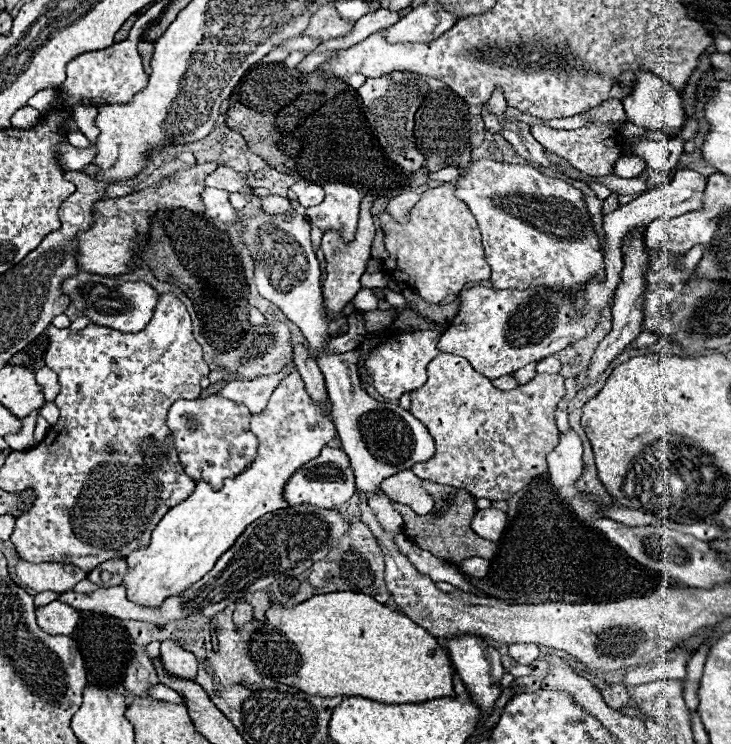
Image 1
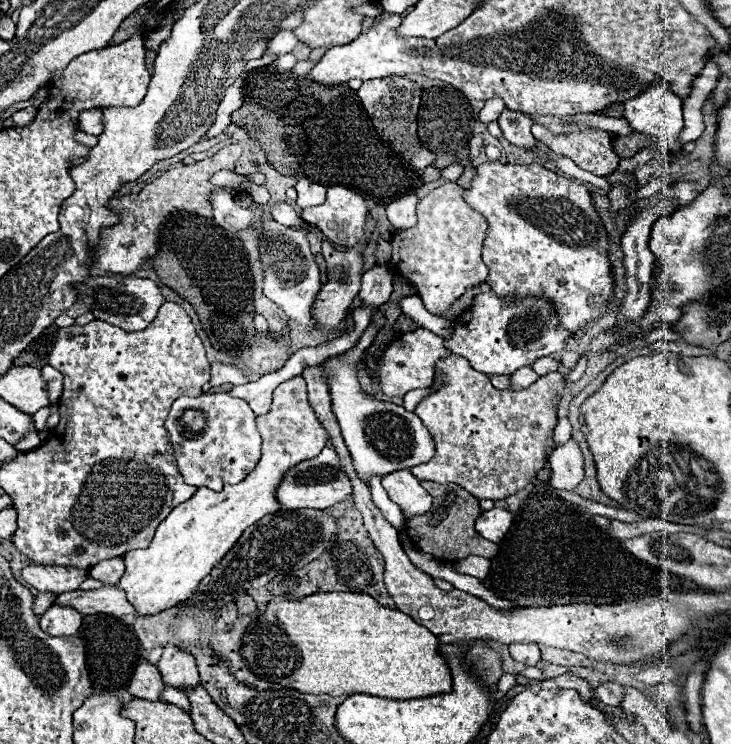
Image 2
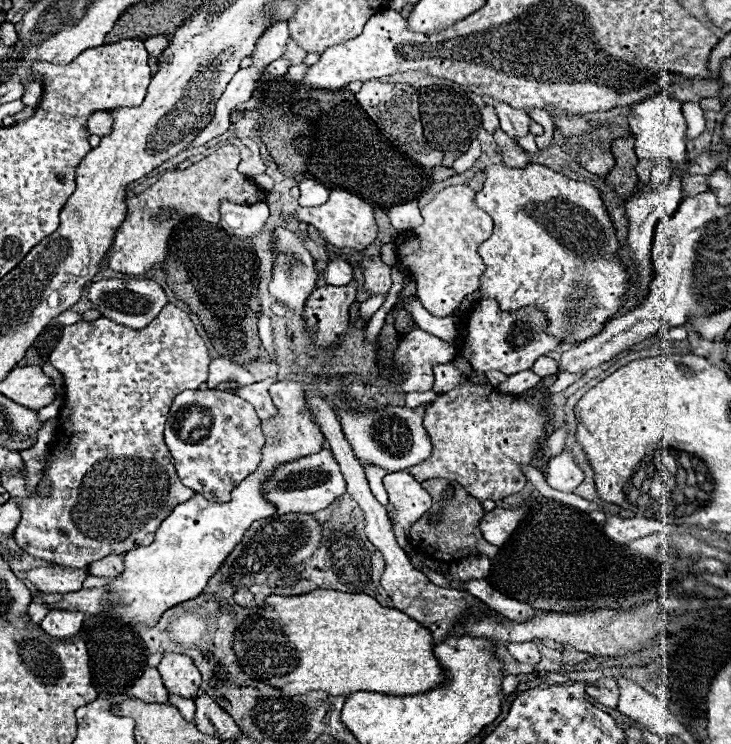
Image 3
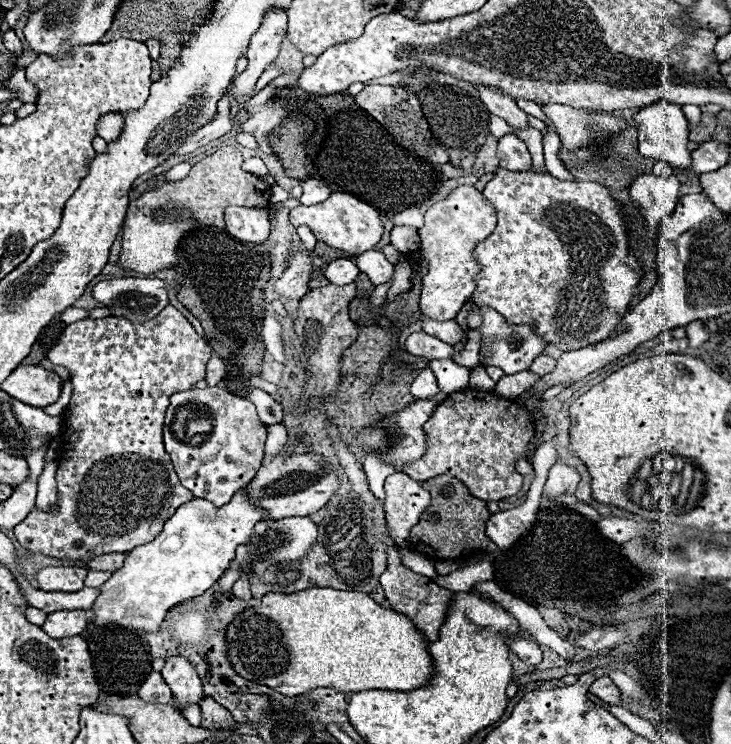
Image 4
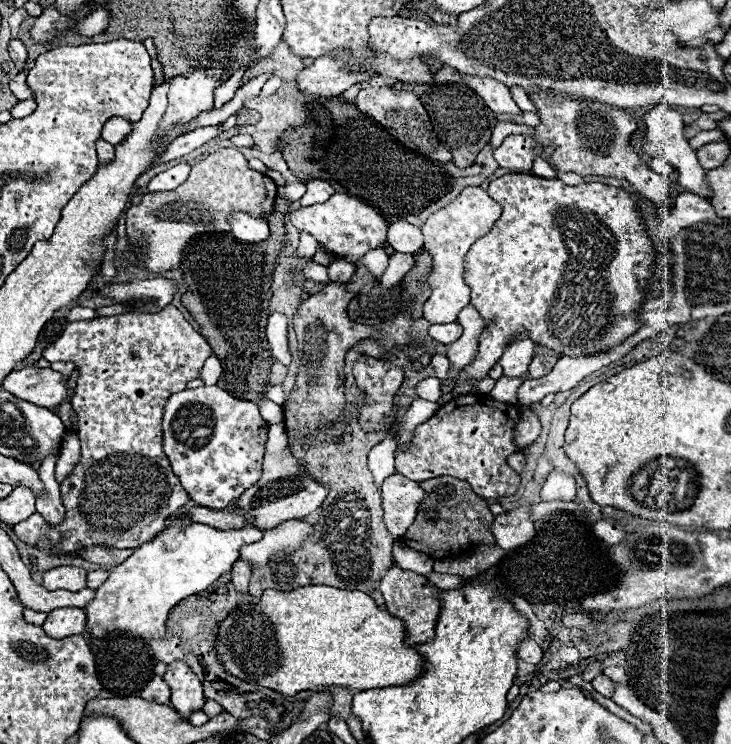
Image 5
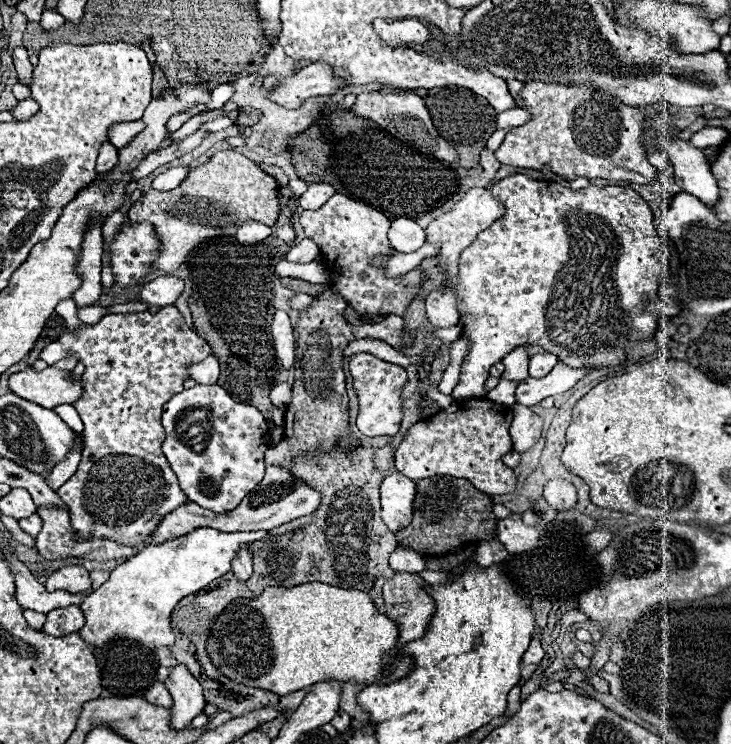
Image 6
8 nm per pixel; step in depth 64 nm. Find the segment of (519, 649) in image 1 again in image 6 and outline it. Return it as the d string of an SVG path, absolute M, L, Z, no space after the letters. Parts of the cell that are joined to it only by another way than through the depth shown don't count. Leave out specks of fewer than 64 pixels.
M532 640L528 650L522 654L522 662L524 664L538 664L542 658L544 658L544 650L542 650L540 640Z

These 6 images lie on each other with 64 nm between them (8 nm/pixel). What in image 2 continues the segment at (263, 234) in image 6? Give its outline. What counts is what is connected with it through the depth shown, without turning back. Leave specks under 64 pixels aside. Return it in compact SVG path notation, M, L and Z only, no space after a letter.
M226 190L212 192L210 204L212 204L214 222L228 232L238 232L248 226L254 226L264 216L264 210L260 204L252 204L250 208L240 208L234 204L234 200Z

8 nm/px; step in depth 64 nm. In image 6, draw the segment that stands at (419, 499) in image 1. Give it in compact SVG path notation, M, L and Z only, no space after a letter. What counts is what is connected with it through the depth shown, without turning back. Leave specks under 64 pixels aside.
M400 472L388 474L382 484L382 520L392 532L406 528L412 522L412 506L416 498L416 484Z

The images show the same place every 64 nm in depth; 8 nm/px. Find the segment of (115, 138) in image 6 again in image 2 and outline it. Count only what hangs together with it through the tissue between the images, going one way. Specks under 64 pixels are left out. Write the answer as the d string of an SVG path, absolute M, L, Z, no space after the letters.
M84 110L78 116L78 128L90 136L102 134L102 112L100 110Z

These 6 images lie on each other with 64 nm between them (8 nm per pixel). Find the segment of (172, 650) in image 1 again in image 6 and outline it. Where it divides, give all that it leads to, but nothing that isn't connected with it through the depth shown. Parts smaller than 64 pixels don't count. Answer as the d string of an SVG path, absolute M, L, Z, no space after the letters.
M178 664L172 668L172 672L166 678L166 688L172 694L174 706L172 706L172 728L186 728L190 722L202 714L206 700L202 696L200 682L184 668L184 664Z

